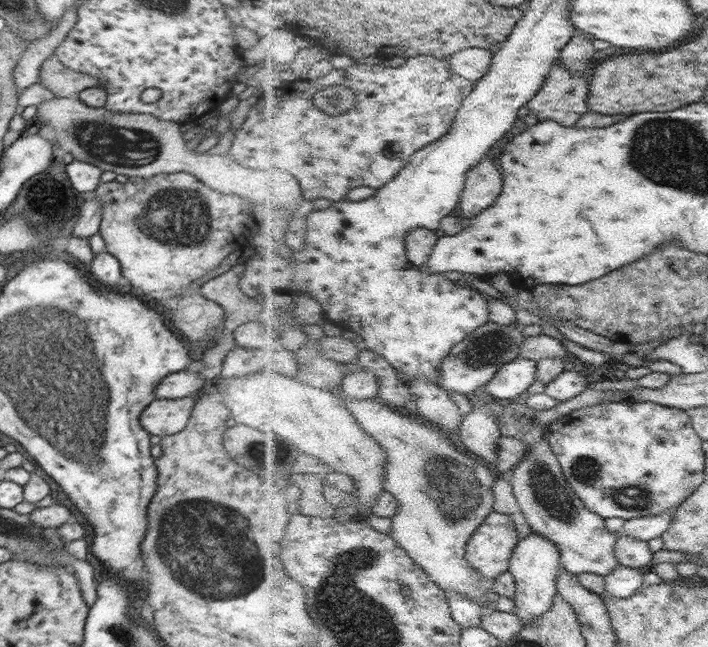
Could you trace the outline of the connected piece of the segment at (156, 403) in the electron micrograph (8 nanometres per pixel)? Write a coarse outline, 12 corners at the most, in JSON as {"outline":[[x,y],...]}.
{"outline":[[192,397],[154,399],[139,416],[149,434],[184,430]]}

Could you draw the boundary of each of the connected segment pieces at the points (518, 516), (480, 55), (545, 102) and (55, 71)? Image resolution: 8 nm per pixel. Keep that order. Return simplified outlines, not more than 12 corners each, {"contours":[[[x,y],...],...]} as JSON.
{"contours":[[[511,480],[495,486],[495,510],[513,516],[522,539],[535,531]],[[468,47],[451,58],[477,83],[492,68],[495,49]],[[560,58],[531,113],[573,127],[590,109],[591,81]],[[56,56],[39,82],[56,97],[76,96],[99,80],[64,66]]]}

